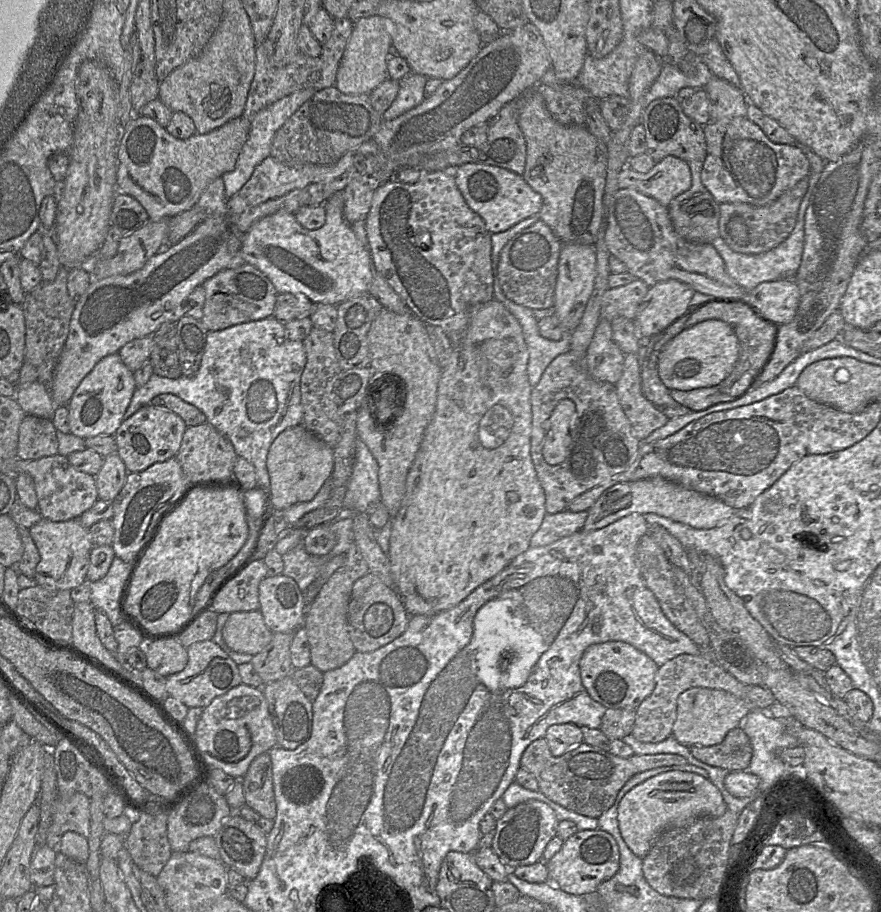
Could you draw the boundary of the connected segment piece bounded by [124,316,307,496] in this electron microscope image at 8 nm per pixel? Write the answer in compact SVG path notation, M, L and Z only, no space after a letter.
M274 316L236 324L224 330L208 331L205 351L197 373L193 376L182 375L177 379L152 374L144 386L136 388L124 419L150 404L157 395L164 393L177 395L199 408L206 415L206 422L213 425L231 441L237 455L253 464L257 486L266 491L269 496L270 476L266 465L268 451L281 432L302 423L300 380L306 361L303 342L290 340L287 337L284 323Z

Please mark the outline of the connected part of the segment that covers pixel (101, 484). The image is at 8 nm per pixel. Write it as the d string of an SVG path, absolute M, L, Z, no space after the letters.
M118 453L106 456L103 466L95 476L98 499L115 500L126 482L127 474L128 470Z

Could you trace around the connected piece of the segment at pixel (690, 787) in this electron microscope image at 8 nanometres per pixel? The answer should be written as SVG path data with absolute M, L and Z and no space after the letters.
M670 771L654 776L626 793L618 806L617 819L623 840L636 856L643 859L655 839L666 829L686 826L699 817L719 817L727 810L721 792L709 779L691 772Z

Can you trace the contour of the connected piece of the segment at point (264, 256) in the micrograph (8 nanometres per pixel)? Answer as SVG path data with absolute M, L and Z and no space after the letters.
M337 191L324 203L325 224L319 229L302 227L293 213L279 210L256 221L244 234L241 254L246 263L259 269L269 278L277 293L303 294L313 303L339 305L340 303L369 292L374 274L369 249L357 239L351 225L343 216L343 191Z

